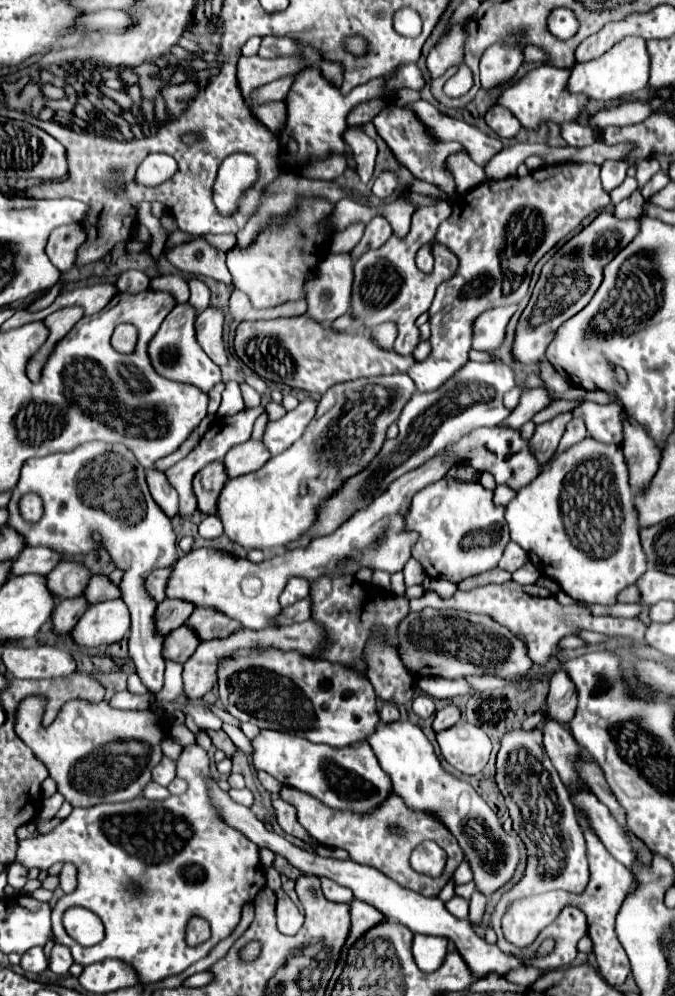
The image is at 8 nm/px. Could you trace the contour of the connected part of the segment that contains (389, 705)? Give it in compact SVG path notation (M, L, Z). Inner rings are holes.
M385 702L383 708L379 710L379 716L381 716L383 722L393 722L393 720L399 718L399 708L393 706L393 702Z

